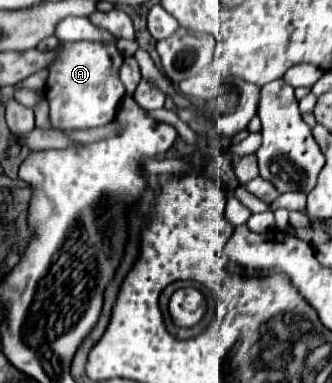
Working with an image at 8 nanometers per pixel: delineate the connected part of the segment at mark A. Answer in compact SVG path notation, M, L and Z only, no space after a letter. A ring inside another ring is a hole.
M90 40L60 44L58 52L60 58L52 64L50 74L56 74L60 94L46 94L50 104L50 124L58 130L84 130L110 124L116 116L118 102L124 96L124 86L118 78L118 70L124 62L123 54L114 44Z

